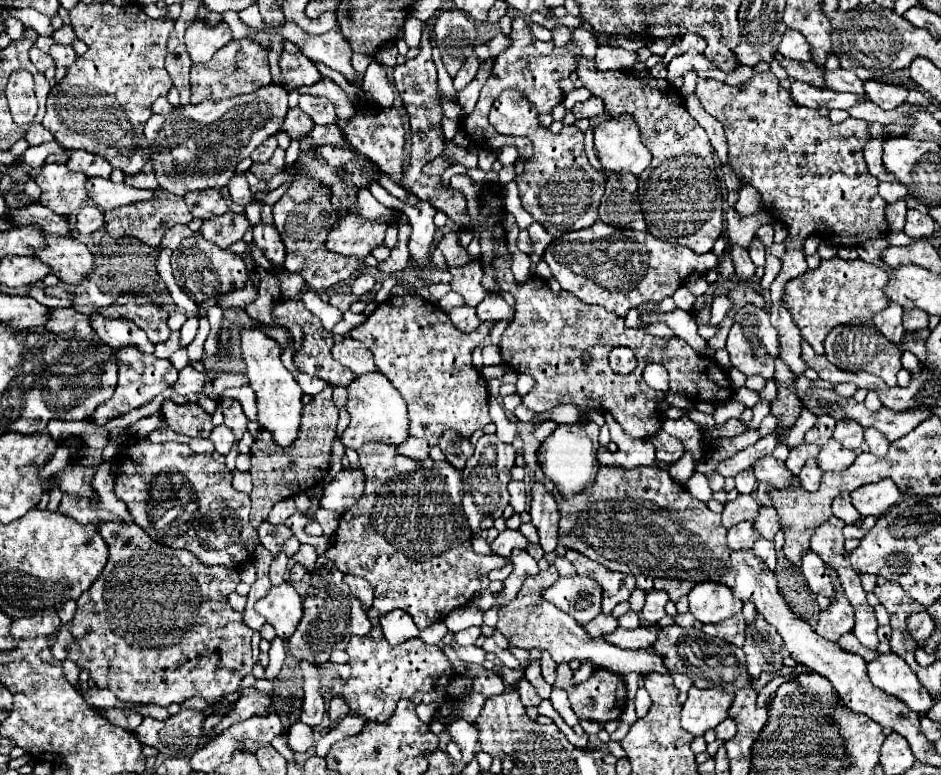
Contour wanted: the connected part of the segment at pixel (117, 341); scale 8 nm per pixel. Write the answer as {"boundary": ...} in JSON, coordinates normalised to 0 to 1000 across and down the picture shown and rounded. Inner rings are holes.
{"boundary":[[[99,403],[95,408],[99,426],[103,428],[103,434],[114,441],[116,446],[124,449],[133,449],[133,446],[146,446],[150,454],[154,457],[163,457],[163,444],[156,436],[156,431],[143,421],[143,415],[135,413],[135,410],[120,410],[120,408],[107,408],[103,403]]]}

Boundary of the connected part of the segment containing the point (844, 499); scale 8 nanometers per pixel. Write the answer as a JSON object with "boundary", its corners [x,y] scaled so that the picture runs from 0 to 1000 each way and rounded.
{"boundary":[[[892,637],[885,645],[885,666],[894,668],[898,676],[906,676],[913,668],[913,661],[904,650],[904,640],[902,637]]]}

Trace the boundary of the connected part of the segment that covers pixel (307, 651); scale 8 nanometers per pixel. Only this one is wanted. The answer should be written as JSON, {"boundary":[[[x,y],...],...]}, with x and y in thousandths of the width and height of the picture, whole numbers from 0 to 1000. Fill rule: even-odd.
{"boundary":[[[367,751],[345,759],[328,759],[322,779],[324,795],[316,808],[316,815],[305,828],[307,844],[316,854],[326,852],[330,857],[343,857],[350,852],[354,839],[367,839],[373,821],[388,821],[394,813],[394,803],[384,787],[384,777],[373,766]]]}

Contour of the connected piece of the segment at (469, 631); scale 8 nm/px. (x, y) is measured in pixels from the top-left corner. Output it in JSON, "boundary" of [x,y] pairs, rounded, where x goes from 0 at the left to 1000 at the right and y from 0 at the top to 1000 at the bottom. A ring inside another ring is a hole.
{"boundary":[[[494,810],[484,815],[484,828],[486,831],[505,831],[505,826],[511,821],[511,810]]]}

